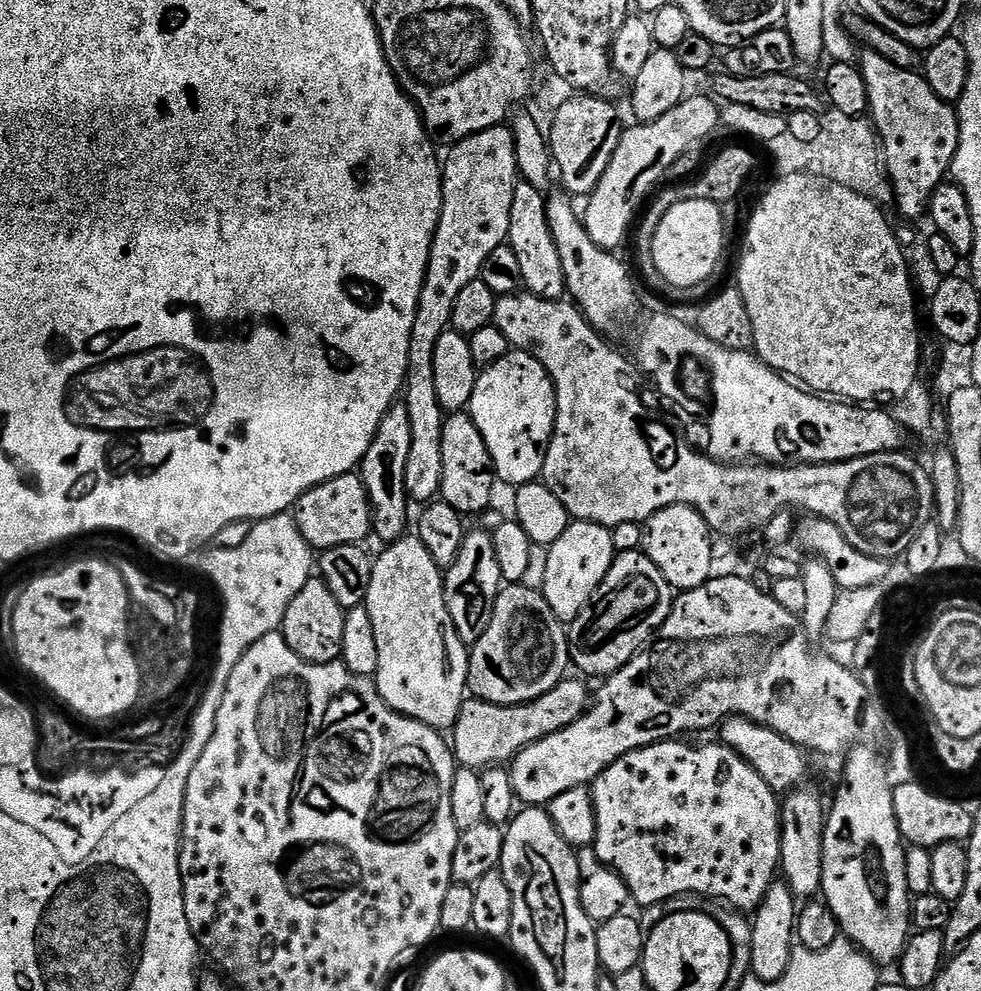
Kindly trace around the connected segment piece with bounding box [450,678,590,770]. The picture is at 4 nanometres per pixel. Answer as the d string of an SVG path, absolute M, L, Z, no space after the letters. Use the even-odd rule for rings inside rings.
M565 678L554 690L529 704L491 704L475 698L465 699L450 732L450 744L457 761L463 767L477 770L504 766L515 760L526 746L570 726L590 707L590 688L588 692L585 681L580 680Z

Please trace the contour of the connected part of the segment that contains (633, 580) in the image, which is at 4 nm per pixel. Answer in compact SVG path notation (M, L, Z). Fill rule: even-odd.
M643 551L619 553L612 561L602 586L598 586L594 598L590 598L582 614L578 614L578 618L571 621L567 629L568 654L571 663L575 667L577 664L585 672L583 673L585 677L607 678L611 676L613 672L629 664L636 657L636 653L659 633L661 626L672 612L673 599L674 590L666 582L666 578L662 578L662 570L658 570L658 566L654 566L654 562L650 562L650 558L644 555Z

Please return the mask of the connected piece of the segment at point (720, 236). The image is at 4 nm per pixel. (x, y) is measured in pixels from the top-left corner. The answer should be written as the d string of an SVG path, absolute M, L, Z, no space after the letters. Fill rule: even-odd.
M687 200L678 202L678 206L667 212L666 218L662 218L658 226L658 234L654 234L654 266L658 266L658 274L666 278L679 288L698 288L707 285L708 279L716 272L716 267L720 264L720 255L724 252L724 216L721 205L709 200Z

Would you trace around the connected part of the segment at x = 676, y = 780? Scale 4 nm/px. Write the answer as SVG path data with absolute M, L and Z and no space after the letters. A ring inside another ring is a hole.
M679 739L661 740L659 744L651 744L645 748L634 750L618 762L614 762L605 772L592 781L590 791L594 810L596 811L596 842L595 849L600 861L607 868L612 868L626 882L629 897L636 900L640 906L663 903L664 900L674 898L675 895L693 891L696 894L708 898L725 899L731 907L744 914L751 913L757 909L763 900L763 896L777 879L780 867L780 810L781 801L777 793L773 792L766 782L745 760L728 748L723 742L716 744L680 744Z

